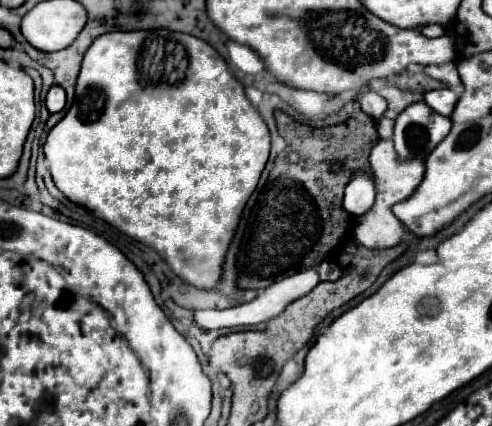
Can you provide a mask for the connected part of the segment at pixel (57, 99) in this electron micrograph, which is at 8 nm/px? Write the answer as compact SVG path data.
M51 86L51 90L47 92L45 104L47 104L47 110L51 114L63 110L63 106L65 106L65 90L61 86Z

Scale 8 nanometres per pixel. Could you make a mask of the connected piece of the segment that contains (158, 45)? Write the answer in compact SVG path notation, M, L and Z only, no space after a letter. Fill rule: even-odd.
M151 30L151 32L109 32L99 36L87 50L83 58L83 66L77 80L75 102L61 122L57 122L47 140L45 140L45 156L51 164L51 176L55 186L75 204L85 206L97 218L115 226L129 238L151 246L159 252L159 256L169 264L169 268L183 278L187 284L199 290L213 290L219 286L223 276L223 264L229 252L229 242L233 242L233 234L237 232L237 222L241 218L241 210L249 200L249 194L257 188L261 172L269 160L269 130L261 120L259 112L245 98L243 86L229 74L225 60L217 54L213 46L195 38L191 34L167 32L167 30Z

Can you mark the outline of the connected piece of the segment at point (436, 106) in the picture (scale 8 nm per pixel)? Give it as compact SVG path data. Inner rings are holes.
M439 88L439 90L431 90L423 94L423 102L435 110L441 116L451 116L455 104L457 104L457 94L449 88Z

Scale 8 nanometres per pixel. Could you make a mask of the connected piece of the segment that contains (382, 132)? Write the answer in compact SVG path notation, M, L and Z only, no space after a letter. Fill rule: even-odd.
M383 116L376 122L376 124L380 138L391 138L393 136L394 120Z

